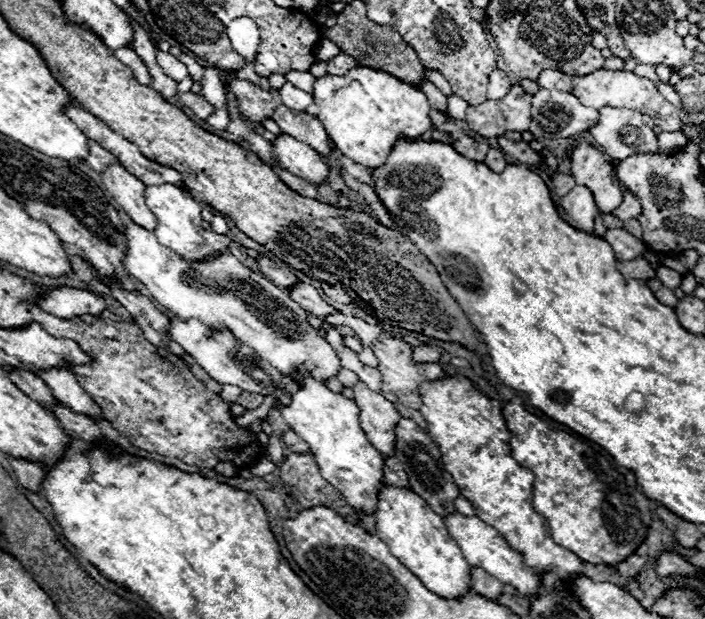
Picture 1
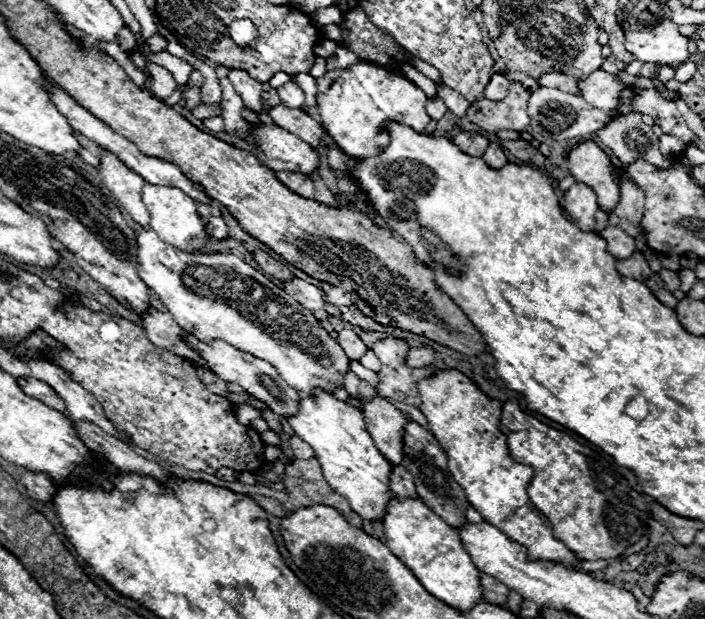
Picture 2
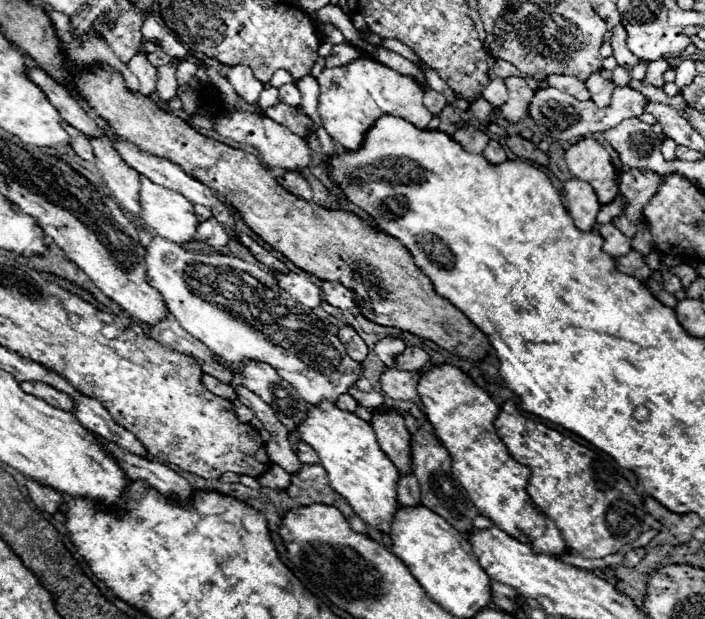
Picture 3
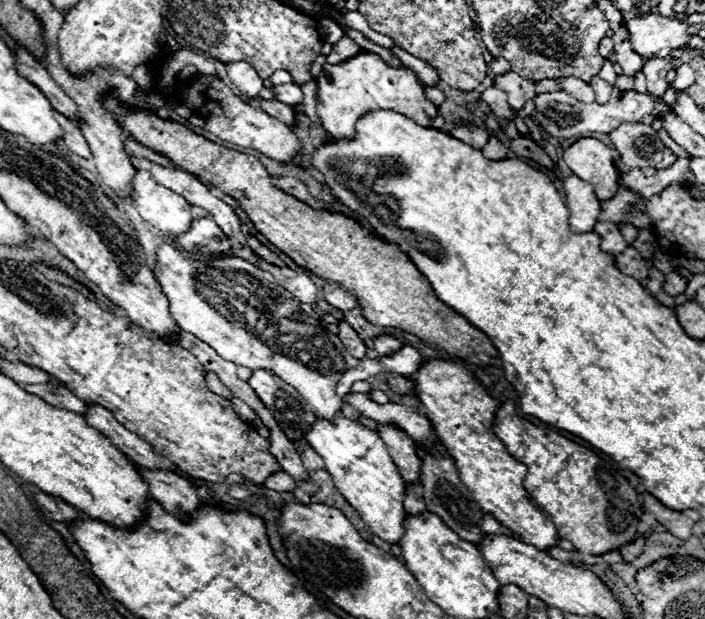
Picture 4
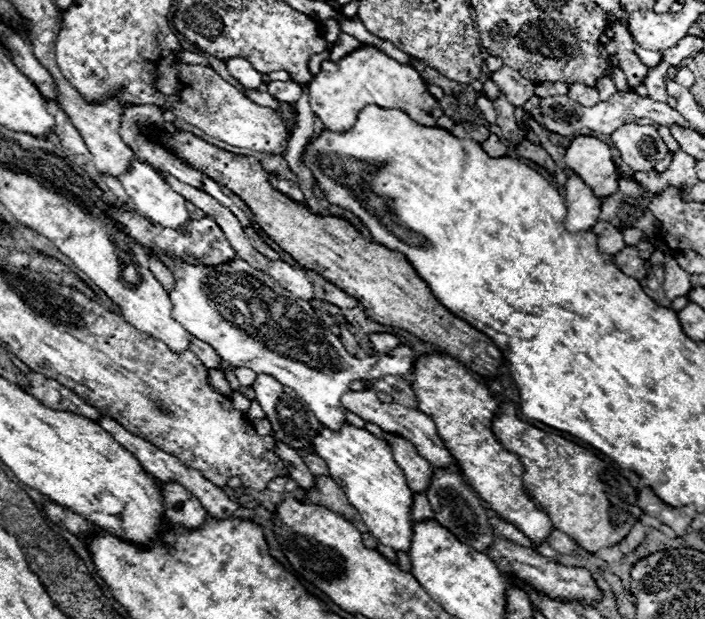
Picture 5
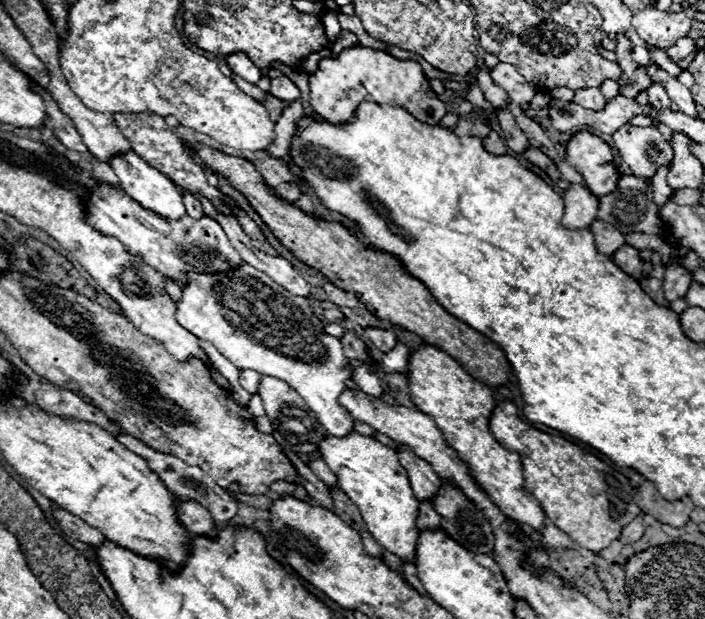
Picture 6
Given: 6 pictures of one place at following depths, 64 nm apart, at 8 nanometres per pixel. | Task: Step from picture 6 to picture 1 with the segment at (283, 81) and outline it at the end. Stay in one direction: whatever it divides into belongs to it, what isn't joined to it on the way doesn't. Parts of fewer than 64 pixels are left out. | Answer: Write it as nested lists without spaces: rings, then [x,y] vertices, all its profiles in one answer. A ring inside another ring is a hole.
[[[286,82],[286,84],[278,90],[278,94],[280,94],[280,100],[282,100],[284,106],[288,106],[288,108],[292,108],[292,110],[300,110],[300,112],[304,112],[304,110],[314,102],[308,92],[296,88],[296,86],[290,84],[290,82]]]

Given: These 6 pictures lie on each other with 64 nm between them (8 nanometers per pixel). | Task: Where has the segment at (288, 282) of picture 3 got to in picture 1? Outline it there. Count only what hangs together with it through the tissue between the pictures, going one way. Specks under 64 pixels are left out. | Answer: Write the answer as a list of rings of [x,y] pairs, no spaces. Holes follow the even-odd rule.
[[[298,282],[296,286],[288,288],[288,296],[292,300],[296,300],[302,308],[306,308],[306,312],[310,314],[316,314],[316,316],[328,316],[328,314],[334,314],[338,312],[336,308],[332,308],[330,304],[326,304],[320,296],[320,292],[310,286],[310,284],[304,284],[304,282]]]

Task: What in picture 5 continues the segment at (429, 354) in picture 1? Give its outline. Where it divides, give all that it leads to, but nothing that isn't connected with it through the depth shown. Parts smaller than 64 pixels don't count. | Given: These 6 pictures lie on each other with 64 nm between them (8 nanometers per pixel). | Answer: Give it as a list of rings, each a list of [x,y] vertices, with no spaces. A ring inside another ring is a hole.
[[[232,260],[230,264],[222,264],[218,268],[210,266],[180,266],[174,262],[168,262],[168,268],[172,270],[172,276],[176,278],[176,288],[170,294],[170,300],[174,304],[172,316],[178,324],[182,324],[192,336],[198,340],[210,344],[220,358],[230,362],[236,368],[250,368],[256,374],[270,374],[282,384],[294,388],[298,396],[310,406],[310,410],[316,414],[316,418],[330,430],[340,430],[346,422],[346,408],[340,404],[340,396],[348,392],[348,384],[352,380],[362,378],[382,378],[386,374],[392,376],[406,376],[412,372],[412,364],[416,354],[408,346],[398,346],[390,354],[378,354],[368,358],[354,358],[346,352],[344,344],[338,336],[334,336],[328,326],[316,316],[314,308],[296,296],[292,296],[286,288],[278,286],[270,276],[266,276],[260,270],[254,270],[244,260]]]

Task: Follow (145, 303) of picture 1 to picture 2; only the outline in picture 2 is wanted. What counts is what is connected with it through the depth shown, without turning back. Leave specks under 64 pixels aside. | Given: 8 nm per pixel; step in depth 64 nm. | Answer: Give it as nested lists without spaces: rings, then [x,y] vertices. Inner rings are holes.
[[[152,310],[150,314],[142,316],[142,328],[146,330],[148,334],[148,340],[160,348],[166,348],[166,350],[172,350],[174,354],[182,356],[182,358],[188,358],[188,360],[194,360],[198,362],[200,366],[208,368],[206,360],[200,358],[200,354],[196,350],[192,350],[184,340],[182,340],[182,328],[176,324],[176,320],[172,318],[170,312],[158,312],[158,310]]]

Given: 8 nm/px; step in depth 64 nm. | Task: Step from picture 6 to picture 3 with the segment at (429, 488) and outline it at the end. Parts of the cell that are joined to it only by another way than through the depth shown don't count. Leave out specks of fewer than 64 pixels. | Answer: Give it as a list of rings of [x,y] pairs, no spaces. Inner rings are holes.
[[[372,416],[372,428],[378,436],[378,444],[382,444],[386,456],[394,462],[400,474],[412,474],[410,460],[410,432],[404,426],[402,416]]]

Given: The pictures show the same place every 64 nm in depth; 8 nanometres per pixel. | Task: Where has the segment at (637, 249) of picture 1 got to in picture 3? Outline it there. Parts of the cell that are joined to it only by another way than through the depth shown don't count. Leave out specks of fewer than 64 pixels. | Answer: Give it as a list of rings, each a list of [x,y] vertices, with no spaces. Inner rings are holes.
[[[600,224],[596,230],[604,238],[604,252],[608,252],[610,256],[622,256],[622,252],[628,252],[632,248],[632,240],[626,238],[614,224]]]

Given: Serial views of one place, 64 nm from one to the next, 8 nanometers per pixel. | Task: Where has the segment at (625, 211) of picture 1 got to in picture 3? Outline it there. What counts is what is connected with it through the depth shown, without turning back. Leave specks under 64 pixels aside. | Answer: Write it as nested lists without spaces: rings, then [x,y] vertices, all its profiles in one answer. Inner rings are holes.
[[[628,170],[622,172],[618,176],[618,186],[620,192],[628,198],[628,206],[626,206],[626,218],[634,224],[640,222],[642,218],[642,208],[646,206],[648,198],[652,198],[658,190],[658,186],[662,184],[664,176],[658,172],[650,172],[650,170]]]

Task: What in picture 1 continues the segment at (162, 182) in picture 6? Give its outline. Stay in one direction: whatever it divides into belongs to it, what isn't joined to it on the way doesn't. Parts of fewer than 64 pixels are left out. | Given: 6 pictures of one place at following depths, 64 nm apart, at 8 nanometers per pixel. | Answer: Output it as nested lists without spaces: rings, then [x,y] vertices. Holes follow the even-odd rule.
[[[162,184],[162,186],[146,186],[144,190],[144,200],[150,212],[156,216],[156,230],[154,234],[158,236],[160,244],[166,244],[166,248],[174,248],[180,256],[194,258],[194,260],[204,260],[220,250],[228,248],[230,238],[220,236],[214,232],[208,232],[202,228],[202,216],[200,216],[200,204],[182,188],[172,186],[172,184]]]

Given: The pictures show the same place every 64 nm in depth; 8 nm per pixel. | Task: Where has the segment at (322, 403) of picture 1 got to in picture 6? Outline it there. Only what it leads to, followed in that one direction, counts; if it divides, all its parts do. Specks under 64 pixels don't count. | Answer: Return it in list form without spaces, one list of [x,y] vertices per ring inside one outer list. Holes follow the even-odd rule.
[[[352,432],[342,440],[334,440],[334,436],[328,436],[322,442],[320,454],[328,468],[336,474],[338,486],[358,506],[376,542],[384,550],[396,554],[402,562],[416,562],[416,542],[420,536],[416,518],[420,502],[410,488],[408,474],[402,468],[398,454],[378,440],[362,436],[358,432]]]

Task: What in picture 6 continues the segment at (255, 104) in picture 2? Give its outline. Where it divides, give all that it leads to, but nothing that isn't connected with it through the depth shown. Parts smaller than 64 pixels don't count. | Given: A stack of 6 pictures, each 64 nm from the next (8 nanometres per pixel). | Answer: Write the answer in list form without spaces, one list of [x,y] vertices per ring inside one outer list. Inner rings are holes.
[[[234,52],[226,56],[226,62],[232,72],[238,72],[244,80],[256,84],[262,78],[262,72],[252,64],[252,60],[244,52]]]

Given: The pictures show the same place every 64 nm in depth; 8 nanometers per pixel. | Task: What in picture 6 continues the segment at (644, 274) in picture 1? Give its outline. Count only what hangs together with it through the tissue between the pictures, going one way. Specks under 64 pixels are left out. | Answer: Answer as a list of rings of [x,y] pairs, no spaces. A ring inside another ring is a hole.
[[[622,244],[622,246],[612,254],[612,260],[614,260],[628,276],[632,276],[632,278],[636,278],[636,280],[642,276],[642,266],[644,266],[644,262],[642,262],[642,258],[640,258],[640,254],[638,254],[638,250],[636,250],[634,246]]]

